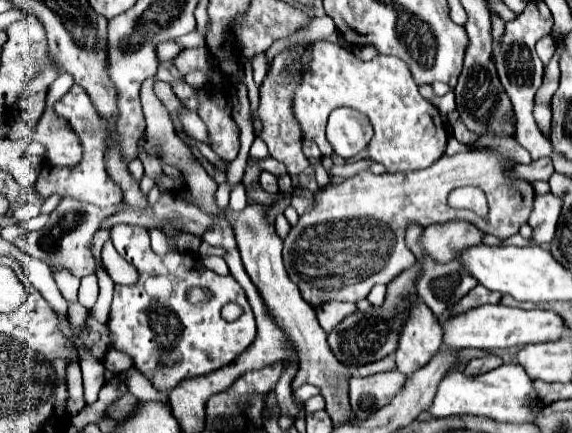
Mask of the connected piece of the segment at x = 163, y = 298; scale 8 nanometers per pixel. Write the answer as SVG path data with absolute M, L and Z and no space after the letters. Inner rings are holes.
M117 224L111 228L111 240L115 250L139 270L139 282L135 286L115 284L107 320L113 348L129 354L135 368L165 396L183 378L209 374L231 364L255 340L257 326L253 310L247 302L245 290L231 274L219 276L207 270L203 262L191 254L155 254L149 246L149 230L143 226ZM191 286L209 288L213 298L205 304L189 304L185 292ZM227 302L235 302L243 308L243 314L235 322L221 318L221 308Z

